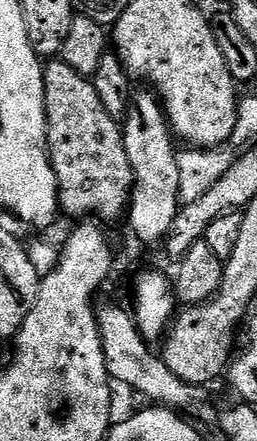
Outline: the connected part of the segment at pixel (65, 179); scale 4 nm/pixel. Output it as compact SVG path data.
M54 58L43 67L44 98L46 99L46 152L50 155L50 169L58 183L58 207L63 213L75 216L82 222L86 216L95 216L98 220L118 220L127 215L135 189L134 175L124 150L124 138L119 121L100 102L96 94L93 79L76 74L72 66Z

